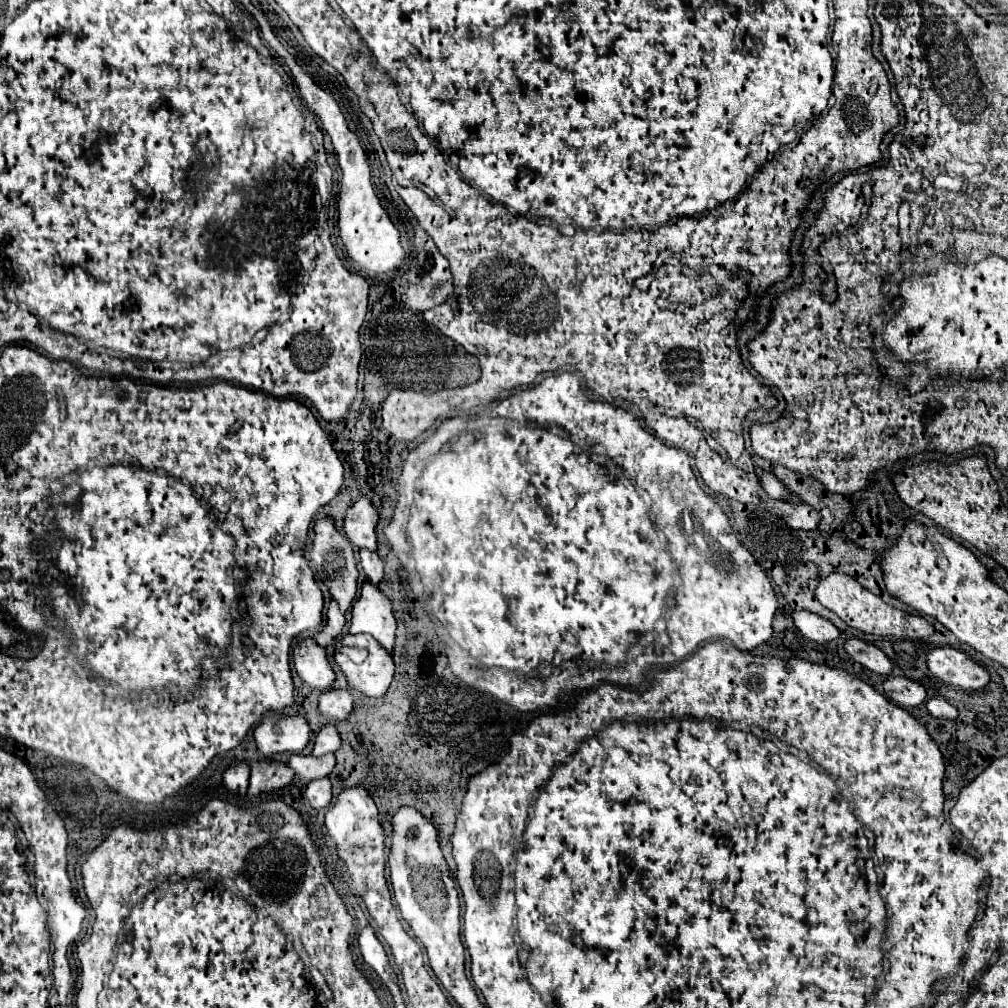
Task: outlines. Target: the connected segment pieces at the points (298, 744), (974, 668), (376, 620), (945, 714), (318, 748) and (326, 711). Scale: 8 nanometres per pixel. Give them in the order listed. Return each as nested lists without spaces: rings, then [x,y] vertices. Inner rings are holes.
[[[266,716],[254,730],[260,758],[276,754],[300,754],[308,744],[310,728],[302,716]]]
[[[950,646],[932,648],[928,652],[928,670],[944,684],[952,684],[964,690],[980,690],[988,684],[990,674],[986,668],[970,660],[964,652]]]
[[[364,582],[358,602],[352,606],[350,634],[370,634],[386,652],[394,648],[396,620],[392,616],[390,600],[376,588]]]
[[[932,698],[932,700],[928,700],[926,708],[936,718],[950,718],[950,720],[954,720],[958,716],[958,710],[954,706],[950,706],[944,698]]]
[[[328,724],[328,726],[324,726],[318,734],[316,734],[316,740],[314,740],[314,756],[324,756],[324,754],[328,754],[328,752],[336,752],[340,748],[340,734],[338,734],[338,730],[332,726],[332,724]]]
[[[328,690],[324,694],[320,694],[320,704],[318,704],[318,712],[328,718],[330,722],[338,722],[348,718],[348,714],[352,712],[352,696],[348,690]]]

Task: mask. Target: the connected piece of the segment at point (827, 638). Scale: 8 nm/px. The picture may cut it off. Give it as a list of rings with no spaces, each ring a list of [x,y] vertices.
[[[806,610],[794,612],[792,618],[794,618],[796,628],[802,632],[802,636],[806,636],[812,642],[832,642],[832,640],[840,638],[840,632],[832,622],[820,618],[812,612],[806,612]]]

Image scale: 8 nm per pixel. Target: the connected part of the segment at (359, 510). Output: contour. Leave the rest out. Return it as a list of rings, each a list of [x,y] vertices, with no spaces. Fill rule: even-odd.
[[[360,498],[352,508],[348,508],[344,518],[344,534],[352,546],[376,552],[376,528],[378,512],[368,498]]]

